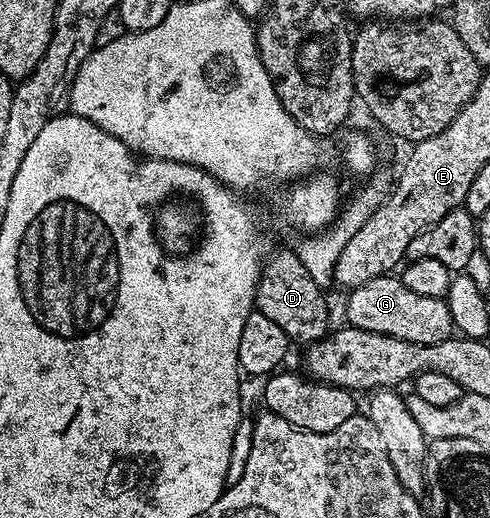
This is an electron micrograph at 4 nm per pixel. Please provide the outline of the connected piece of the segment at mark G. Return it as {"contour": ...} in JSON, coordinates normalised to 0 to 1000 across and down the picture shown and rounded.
{"contour":[[[804,529],[761,535],[761,542],[745,542],[745,550],[714,556],[710,569],[716,571],[708,577],[706,622],[729,635],[859,666],[898,662],[931,645],[933,637],[910,577],[841,566],[824,550],[820,537]]]}

